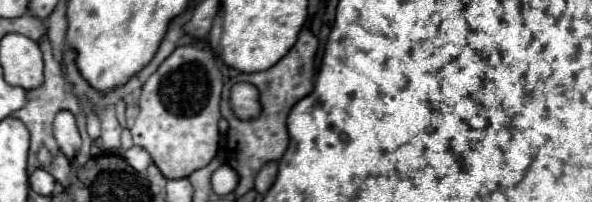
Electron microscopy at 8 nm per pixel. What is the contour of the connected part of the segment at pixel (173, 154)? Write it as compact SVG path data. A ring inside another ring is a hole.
M193 45L177 47L161 65L159 69L145 81L141 97L139 97L139 115L131 129L133 143L147 149L153 157L153 163L167 179L183 179L189 177L193 171L205 167L217 153L219 147L219 129L217 123L219 115L219 101L221 101L221 71L215 65L213 53L209 47L197 49Z

